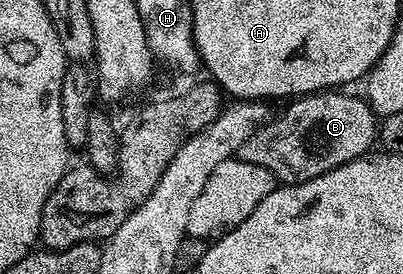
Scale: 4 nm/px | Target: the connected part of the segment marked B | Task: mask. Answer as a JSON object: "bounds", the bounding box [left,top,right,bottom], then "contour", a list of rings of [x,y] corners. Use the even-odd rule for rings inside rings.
{"bounds":[239,91,379,185],"contour":[[[322,91],[290,100],[281,114],[274,116],[265,125],[243,143],[239,154],[247,163],[259,163],[259,167],[267,167],[277,177],[278,182],[287,185],[307,183],[343,163],[353,161],[357,157],[366,156],[374,148],[378,140],[379,117],[369,106],[364,96],[352,97],[349,91]]]}

